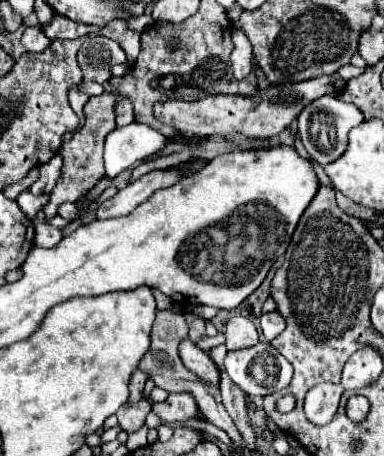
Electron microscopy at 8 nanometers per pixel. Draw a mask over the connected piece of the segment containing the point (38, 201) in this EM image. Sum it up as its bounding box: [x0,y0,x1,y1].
[17,192,49,218]

